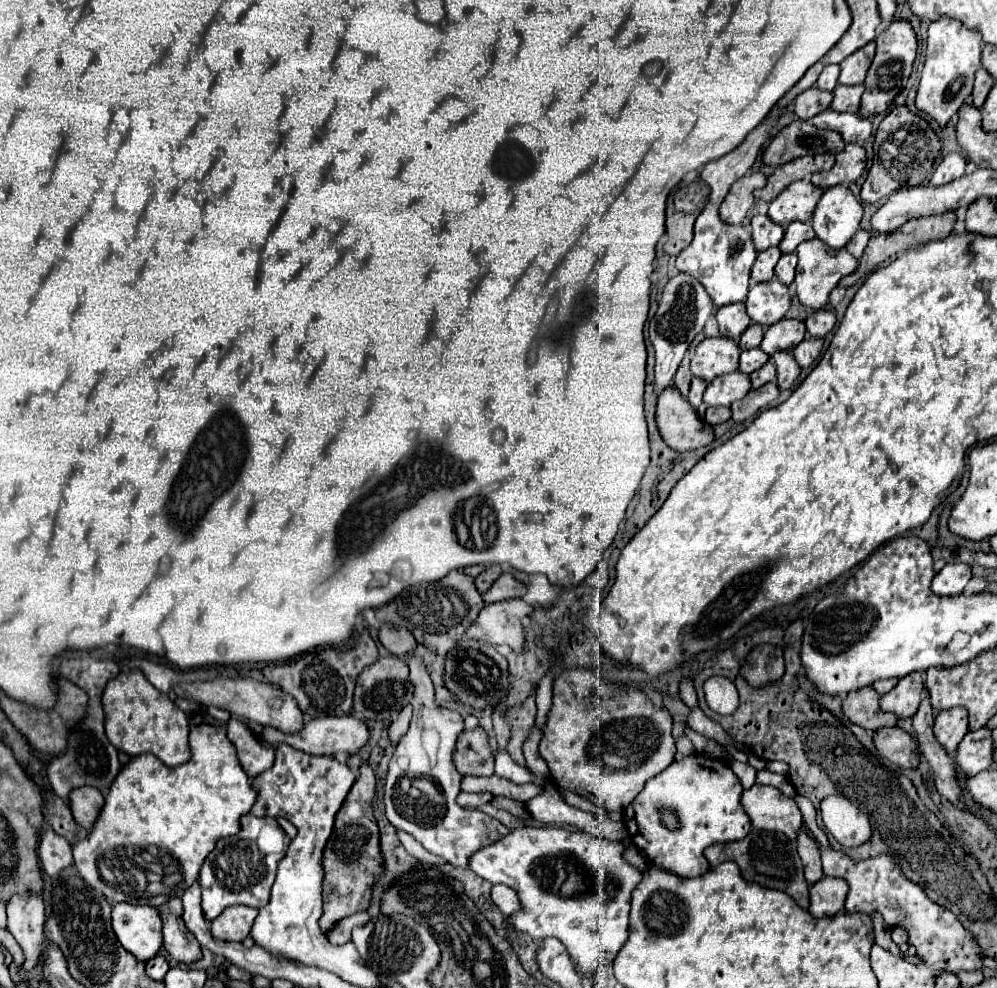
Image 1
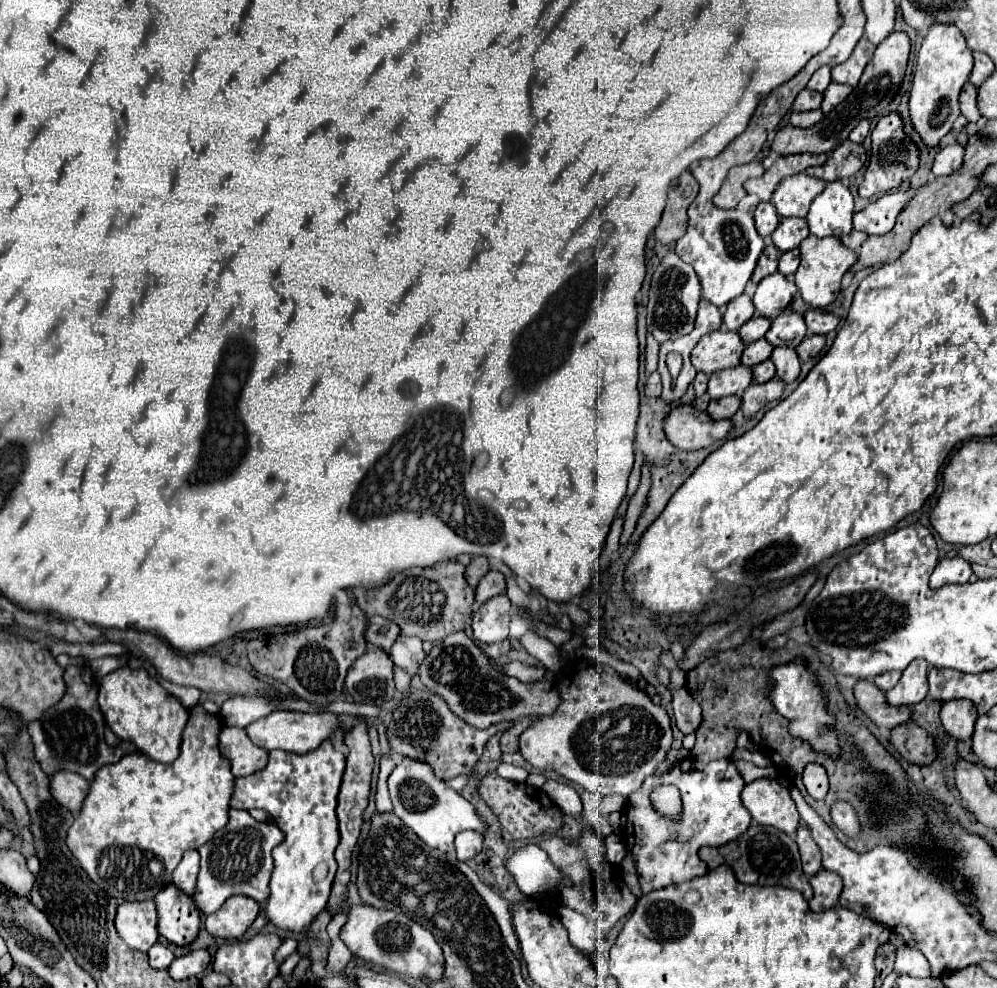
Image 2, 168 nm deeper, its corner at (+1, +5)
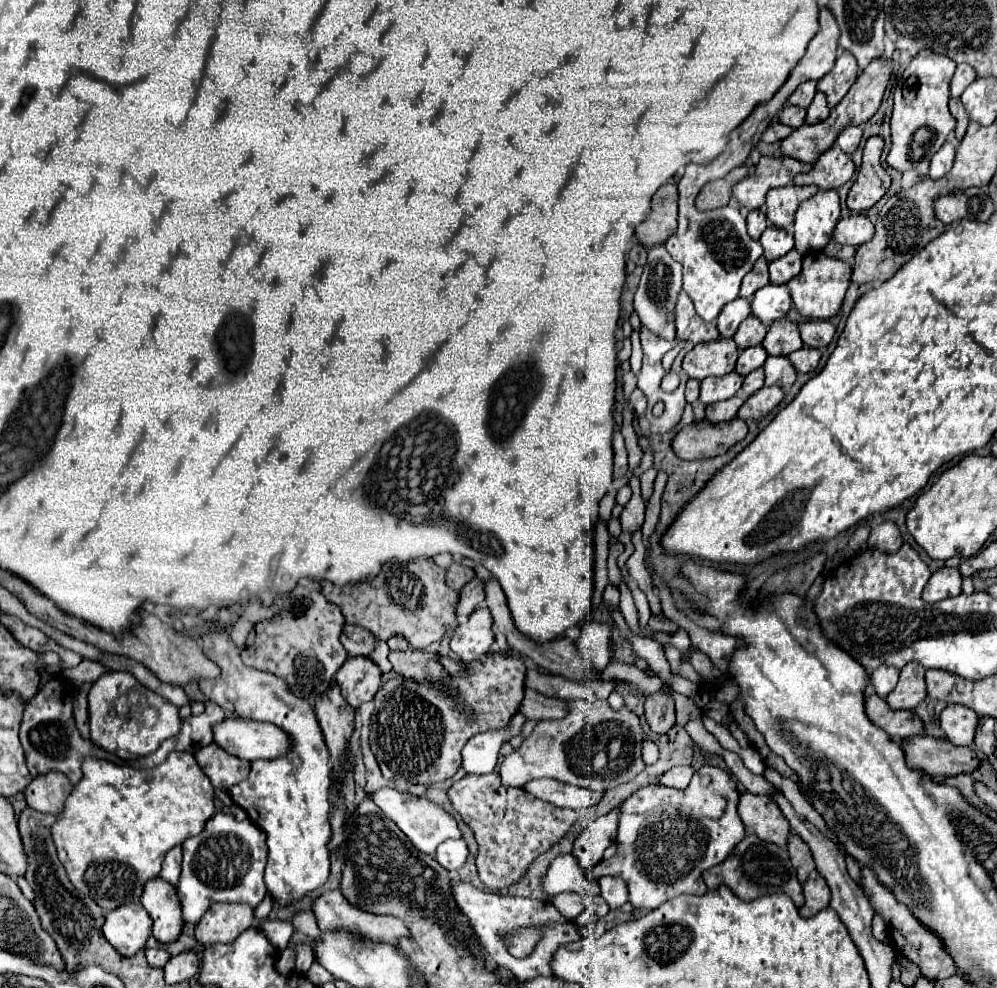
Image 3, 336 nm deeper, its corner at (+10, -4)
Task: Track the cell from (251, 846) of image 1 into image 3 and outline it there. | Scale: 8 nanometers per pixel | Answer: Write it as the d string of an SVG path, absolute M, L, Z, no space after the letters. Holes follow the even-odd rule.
M215 813L203 827L203 833L183 841L183 871L175 885L183 921L199 923L211 903L247 903L257 907L267 889L263 881L267 863L265 833L251 821L235 821L231 813Z

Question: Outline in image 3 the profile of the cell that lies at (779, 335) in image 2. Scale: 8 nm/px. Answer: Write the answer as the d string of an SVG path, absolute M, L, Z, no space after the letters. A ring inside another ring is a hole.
M779 319L769 327L769 333L763 341L763 347L769 355L789 355L803 347L803 341L799 337L797 323L789 319Z

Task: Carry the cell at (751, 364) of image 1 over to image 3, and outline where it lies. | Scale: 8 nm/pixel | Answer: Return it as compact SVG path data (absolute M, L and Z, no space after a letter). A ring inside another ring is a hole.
M761 345L749 347L749 349L741 351L741 355L739 355L739 359L737 359L737 369L735 369L735 371L741 373L741 375L747 375L747 373L763 367L765 359L767 359L767 351L765 351Z

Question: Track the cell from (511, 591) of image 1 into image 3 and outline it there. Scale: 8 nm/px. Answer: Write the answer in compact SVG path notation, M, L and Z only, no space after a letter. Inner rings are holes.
M471 579L461 591L459 591L459 601L455 607L455 615L459 619L469 617L481 603L485 601L485 591L483 591L483 581L481 579Z

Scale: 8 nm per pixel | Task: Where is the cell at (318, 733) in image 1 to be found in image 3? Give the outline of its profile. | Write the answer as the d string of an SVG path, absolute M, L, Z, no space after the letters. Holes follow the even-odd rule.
M227 717L213 727L213 741L239 759L275 759L291 749L291 739L275 725Z

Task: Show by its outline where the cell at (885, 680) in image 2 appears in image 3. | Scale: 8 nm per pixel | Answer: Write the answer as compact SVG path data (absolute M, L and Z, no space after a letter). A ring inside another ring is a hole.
M881 665L881 667L875 669L873 675L871 675L871 683L873 683L875 691L877 691L881 697L885 697L887 693L891 693L891 689L895 689L897 679L899 679L899 669L889 667L889 665Z

